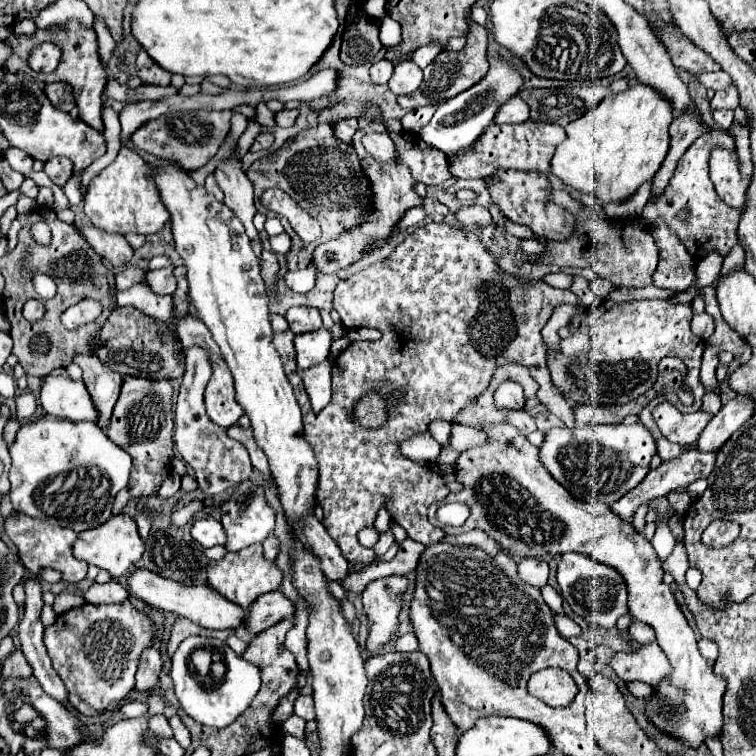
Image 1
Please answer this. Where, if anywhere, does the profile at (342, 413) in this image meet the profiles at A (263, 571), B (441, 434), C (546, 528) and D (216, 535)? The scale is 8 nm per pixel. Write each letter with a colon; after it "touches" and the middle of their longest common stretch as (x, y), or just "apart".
A: apart
B: touches (438, 420)
C: touches (429, 507)
D: apart

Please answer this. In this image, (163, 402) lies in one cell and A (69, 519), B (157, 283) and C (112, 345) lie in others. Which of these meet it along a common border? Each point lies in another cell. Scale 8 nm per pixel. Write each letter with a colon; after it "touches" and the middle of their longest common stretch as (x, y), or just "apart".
A: touches (130, 470)
B: apart
C: touches (146, 378)

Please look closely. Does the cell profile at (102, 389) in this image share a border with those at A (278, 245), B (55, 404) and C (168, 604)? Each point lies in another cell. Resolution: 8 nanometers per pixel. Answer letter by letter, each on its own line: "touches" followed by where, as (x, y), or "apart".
A: apart
B: touches (90, 399)
C: apart

